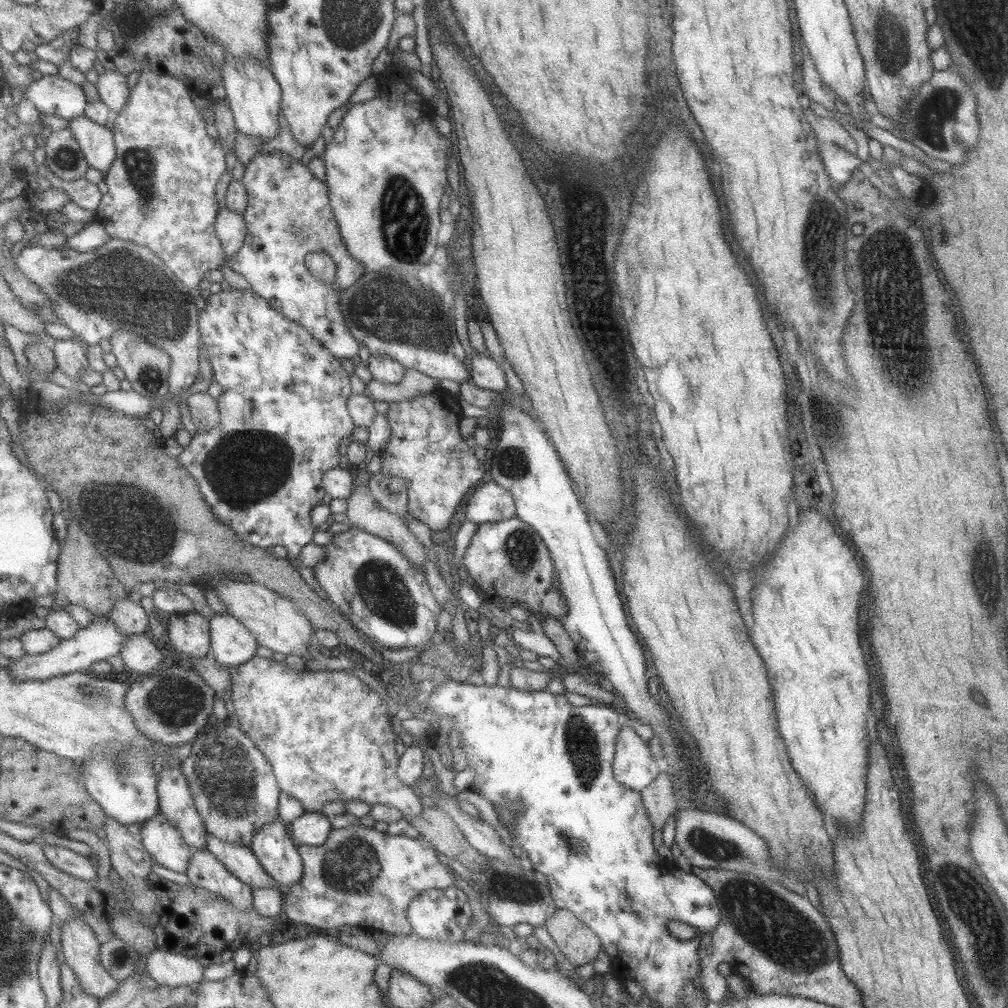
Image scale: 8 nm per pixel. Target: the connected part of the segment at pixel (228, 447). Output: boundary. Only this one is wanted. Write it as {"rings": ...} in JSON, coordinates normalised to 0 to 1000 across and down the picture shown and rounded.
{"rings":[[[229,286],[225,290],[218,289],[215,292],[206,294],[204,305],[200,308],[198,313],[198,328],[200,329],[200,339],[204,341],[207,350],[208,361],[214,373],[215,379],[221,386],[221,390],[217,393],[216,398],[220,409],[219,421],[207,428],[196,428],[190,434],[188,439],[183,443],[182,448],[177,455],[188,465],[188,468],[194,474],[197,484],[204,493],[205,500],[211,504],[213,513],[217,514],[221,520],[227,524],[232,524],[234,531],[247,540],[252,540],[259,544],[266,545],[268,542],[281,542],[285,546],[286,554],[291,554],[291,560],[299,566],[299,573],[305,575],[305,579],[309,579],[313,583],[313,587],[316,587],[316,592],[322,597],[326,597],[330,603],[334,603],[321,587],[319,581],[315,578],[312,570],[312,563],[300,562],[296,552],[299,551],[301,543],[311,539],[311,530],[314,524],[311,522],[310,508],[314,501],[320,500],[320,494],[324,492],[321,483],[321,474],[324,468],[329,464],[342,460],[342,456],[336,450],[336,442],[340,438],[340,435],[352,429],[351,414],[347,411],[347,395],[351,391],[348,374],[346,369],[340,365],[340,361],[336,358],[336,354],[332,353],[326,345],[320,341],[319,337],[311,333],[296,318],[289,317],[277,311],[275,307],[269,305],[267,299],[263,298],[253,291],[249,286],[243,288],[233,288]]]}

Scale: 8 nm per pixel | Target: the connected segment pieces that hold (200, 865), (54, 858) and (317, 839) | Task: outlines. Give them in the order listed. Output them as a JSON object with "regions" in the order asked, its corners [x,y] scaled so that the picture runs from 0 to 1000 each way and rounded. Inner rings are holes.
{"regions":[[[[191,844],[186,865],[188,875],[228,893],[236,902],[252,900],[252,881],[239,873],[211,845]]],[[[47,837],[44,841],[47,852],[55,861],[80,873],[91,874],[96,872],[96,857],[93,850],[86,851],[86,849],[76,847],[68,841],[63,841],[63,839],[49,839]]],[[[318,805],[305,806],[291,816],[290,829],[300,838],[320,839],[331,822],[329,814]]]]}

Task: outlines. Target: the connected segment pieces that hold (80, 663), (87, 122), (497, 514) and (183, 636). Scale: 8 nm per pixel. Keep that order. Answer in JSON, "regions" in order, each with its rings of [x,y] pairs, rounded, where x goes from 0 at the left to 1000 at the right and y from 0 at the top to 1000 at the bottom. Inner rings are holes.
{"regions":[[[[104,610],[94,612],[85,622],[82,622],[72,633],[62,634],[62,636],[51,645],[39,649],[27,648],[23,653],[13,656],[7,660],[11,671],[18,671],[23,675],[47,675],[59,670],[70,669],[71,667],[83,666],[98,655],[107,655],[109,651],[118,650],[121,643],[130,630],[121,627],[112,615]]],[[[85,113],[70,118],[67,121],[67,126],[72,130],[74,137],[78,140],[82,153],[91,167],[100,170],[102,173],[106,173],[117,152],[112,129],[108,129],[103,124],[90,119]]],[[[491,475],[473,484],[462,502],[462,517],[477,521],[514,512],[510,492]]],[[[197,607],[172,608],[163,614],[167,617],[165,634],[170,635],[170,641],[190,652],[202,652],[210,645],[210,627],[208,614]]]]}

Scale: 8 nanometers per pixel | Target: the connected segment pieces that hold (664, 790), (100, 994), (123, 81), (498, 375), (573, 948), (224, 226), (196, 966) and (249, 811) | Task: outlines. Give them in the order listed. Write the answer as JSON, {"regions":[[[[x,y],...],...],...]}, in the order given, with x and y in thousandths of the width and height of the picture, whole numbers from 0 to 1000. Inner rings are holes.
{"regions":[[[[658,762],[648,776],[634,786],[648,822],[656,822],[663,810],[671,804],[672,794],[667,780],[666,769]]],[[[77,909],[71,913],[60,914],[62,921],[61,938],[64,954],[74,963],[75,968],[82,977],[86,986],[96,989],[98,992],[112,988],[118,984],[120,973],[116,972],[101,955],[101,937],[96,933],[96,927]]],[[[117,66],[108,67],[98,75],[96,81],[97,95],[111,110],[118,114],[127,104],[131,88],[126,81],[126,72]]],[[[470,347],[467,348],[468,353],[468,373],[469,380],[481,387],[497,388],[501,383],[505,382],[503,378],[503,370],[492,357],[482,352],[477,352]]],[[[553,902],[541,918],[570,958],[586,954],[586,950],[590,950],[592,944],[596,944],[594,930],[565,903]]],[[[223,203],[216,212],[214,222],[217,237],[225,250],[225,256],[233,255],[241,247],[246,227],[245,219],[239,210],[229,208]]],[[[153,939],[147,947],[147,964],[162,978],[194,978],[202,971],[204,958],[198,952]]],[[[233,712],[226,716],[212,715],[186,744],[181,756],[182,767],[186,770],[192,794],[206,825],[219,833],[228,835],[227,837],[249,840],[252,829],[259,820],[278,813],[277,799],[280,783],[277,782],[276,772],[273,771],[271,759],[264,752],[264,748],[238,722]]]]}

